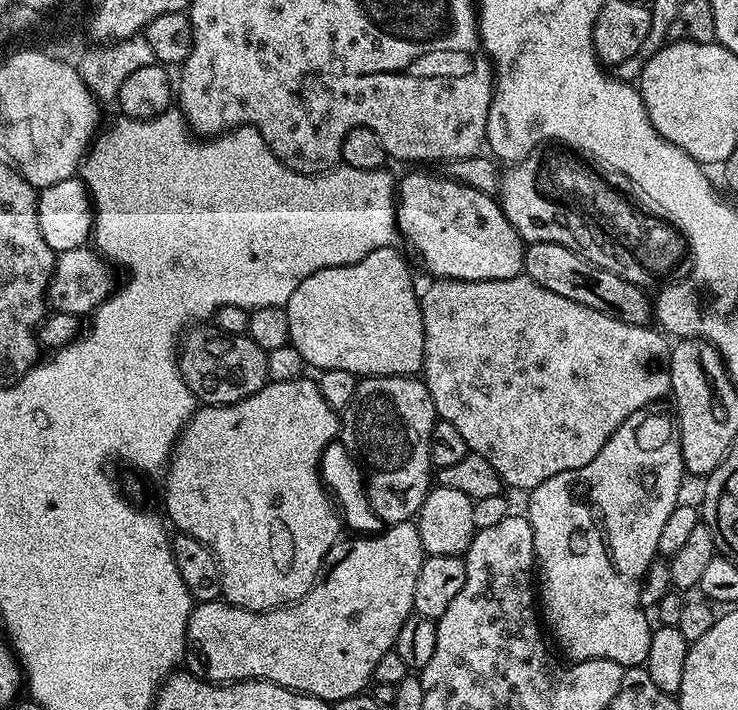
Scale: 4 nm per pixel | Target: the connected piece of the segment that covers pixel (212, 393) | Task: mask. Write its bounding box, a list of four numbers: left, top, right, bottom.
[178,326,269,406]

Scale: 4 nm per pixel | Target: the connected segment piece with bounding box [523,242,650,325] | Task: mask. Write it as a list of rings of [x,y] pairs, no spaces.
[[[528,244],[524,249],[523,275],[538,282],[538,286],[546,286],[546,290],[554,290],[554,294],[562,294],[562,298],[570,298],[570,302],[582,302],[582,306],[590,306],[610,318],[618,318],[631,324],[649,323],[650,296],[644,293],[647,291],[641,285],[626,282],[626,278],[592,264],[585,256],[579,256],[561,244]]]

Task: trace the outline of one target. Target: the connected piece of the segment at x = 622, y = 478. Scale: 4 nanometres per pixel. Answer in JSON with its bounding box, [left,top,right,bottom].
[526,410,686,668]

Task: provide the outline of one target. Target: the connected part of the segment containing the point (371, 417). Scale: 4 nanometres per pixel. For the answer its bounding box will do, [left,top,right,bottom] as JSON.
[338,376,437,526]

